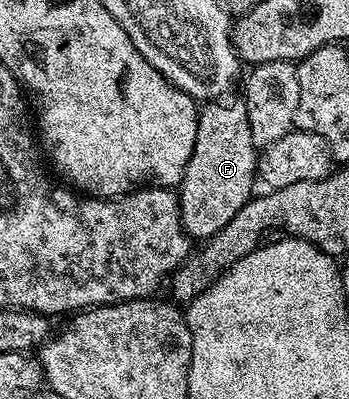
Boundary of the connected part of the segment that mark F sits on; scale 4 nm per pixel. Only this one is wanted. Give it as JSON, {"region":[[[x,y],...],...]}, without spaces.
{"region":[[[223,97],[217,101],[210,101],[205,104],[198,112],[198,128],[196,129],[196,145],[192,149],[192,157],[188,157],[188,165],[184,169],[184,177],[182,178],[182,182],[180,184],[180,190],[178,191],[178,204],[180,205],[180,213],[182,214],[182,228],[186,230],[186,234],[190,236],[191,240],[194,241],[208,241],[215,235],[216,233],[220,233],[220,229],[224,229],[224,225],[228,225],[228,221],[232,221],[232,217],[236,217],[236,213],[240,213],[240,209],[244,209],[244,205],[251,199],[251,197],[255,194],[256,188],[254,188],[254,179],[256,183],[256,176],[258,175],[258,161],[260,158],[259,148],[255,147],[254,142],[252,141],[252,128],[248,125],[248,109],[246,108],[245,102],[241,98],[238,99],[230,99],[231,97]]]}

